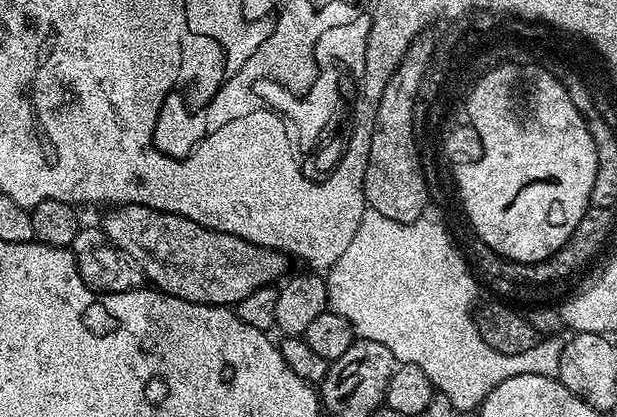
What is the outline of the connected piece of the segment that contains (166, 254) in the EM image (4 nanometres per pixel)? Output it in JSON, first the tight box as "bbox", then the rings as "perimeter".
{"bbox":[102,204,289,308],"perimeter":[[[138,204],[118,206],[105,214],[108,215],[102,229],[113,245],[139,267],[155,289],[182,300],[232,308],[246,300],[250,292],[279,283],[289,273],[288,255],[194,224],[194,220],[186,220],[186,216],[174,216]]]}

